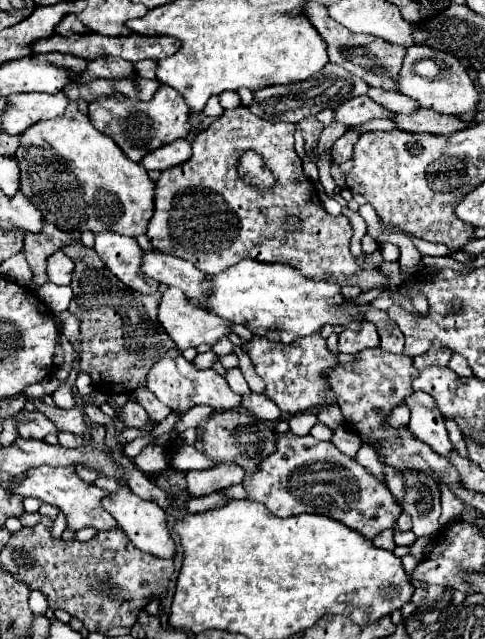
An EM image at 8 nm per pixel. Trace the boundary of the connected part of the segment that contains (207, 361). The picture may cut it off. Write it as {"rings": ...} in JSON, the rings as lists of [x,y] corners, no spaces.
{"rings":[[[205,352],[205,354],[197,354],[195,358],[193,358],[193,364],[195,364],[195,368],[199,368],[199,370],[205,370],[205,368],[211,368],[211,364],[217,360],[217,356],[213,354],[213,352]]]}

